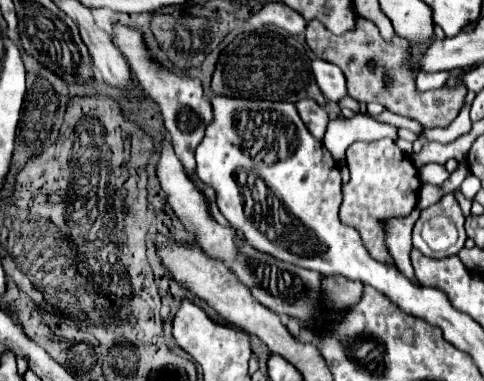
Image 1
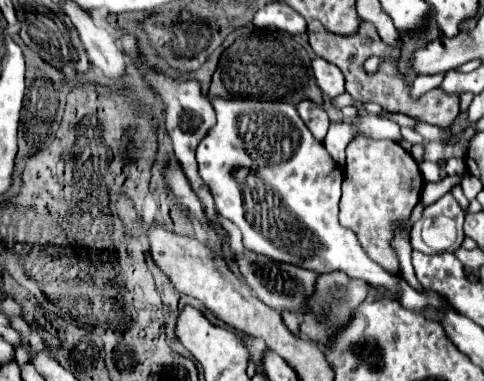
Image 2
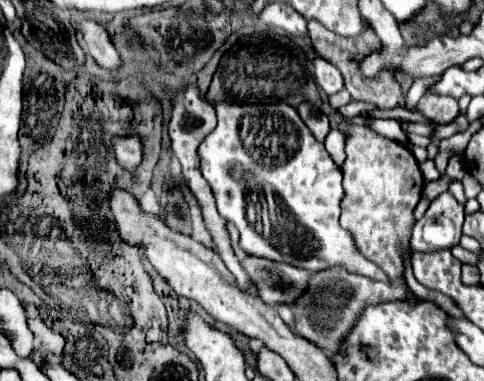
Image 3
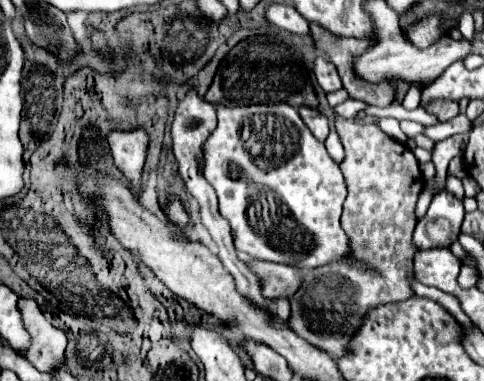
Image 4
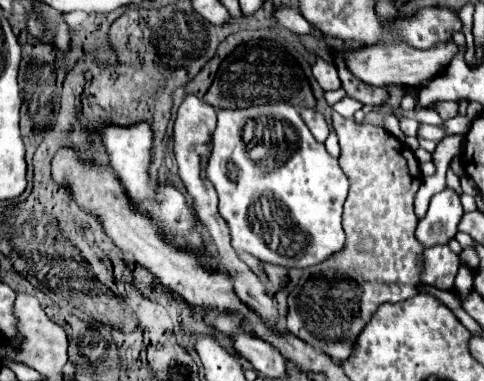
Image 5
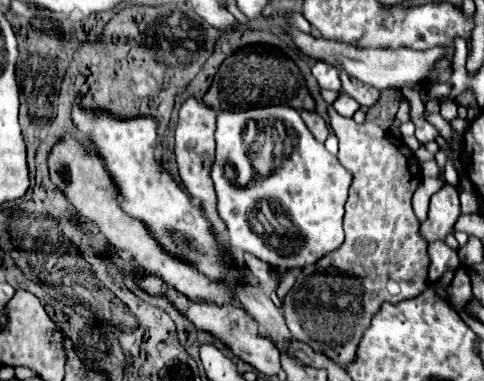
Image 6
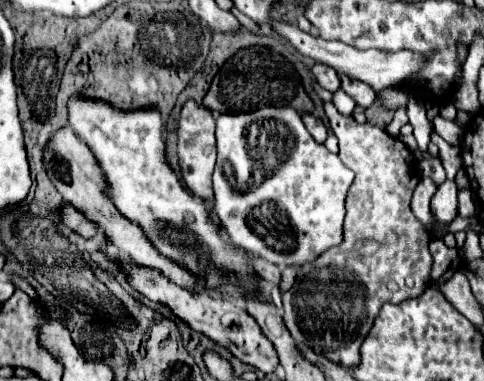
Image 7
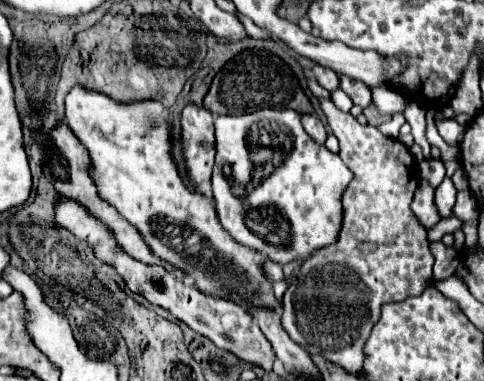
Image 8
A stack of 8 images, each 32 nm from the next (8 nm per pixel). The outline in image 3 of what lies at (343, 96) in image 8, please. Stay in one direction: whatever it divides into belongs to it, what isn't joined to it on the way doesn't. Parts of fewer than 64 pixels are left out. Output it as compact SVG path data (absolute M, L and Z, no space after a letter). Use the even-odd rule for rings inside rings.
M350 102L350 104L346 104L346 106L342 106L340 108L340 112L342 112L342 116L346 118L346 120L352 120L352 118L356 118L356 116L360 116L362 112L364 112L364 102Z

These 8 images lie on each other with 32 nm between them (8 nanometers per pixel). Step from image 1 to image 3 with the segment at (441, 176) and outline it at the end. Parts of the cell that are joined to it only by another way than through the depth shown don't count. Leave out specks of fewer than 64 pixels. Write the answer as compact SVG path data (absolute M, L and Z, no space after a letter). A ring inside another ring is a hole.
M426 160L420 164L420 170L422 170L422 176L426 181L434 181L440 178L440 172L436 170L436 164L432 160Z

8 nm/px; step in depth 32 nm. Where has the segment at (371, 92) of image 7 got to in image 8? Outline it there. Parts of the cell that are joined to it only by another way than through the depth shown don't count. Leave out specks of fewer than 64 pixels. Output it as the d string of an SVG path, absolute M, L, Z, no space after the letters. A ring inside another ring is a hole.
M340 82L340 88L354 100L354 104L368 108L372 104L372 92L364 82Z

